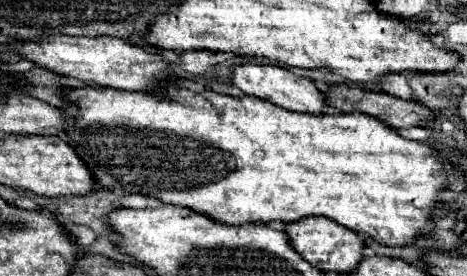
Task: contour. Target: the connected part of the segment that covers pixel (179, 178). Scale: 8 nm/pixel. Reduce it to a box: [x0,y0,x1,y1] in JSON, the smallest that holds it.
[68,83,448,247]

